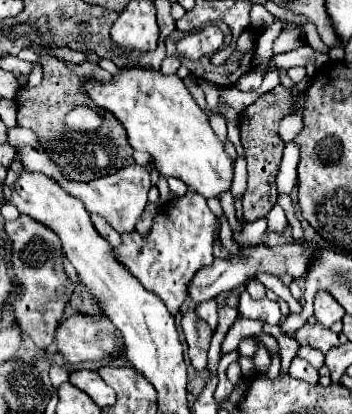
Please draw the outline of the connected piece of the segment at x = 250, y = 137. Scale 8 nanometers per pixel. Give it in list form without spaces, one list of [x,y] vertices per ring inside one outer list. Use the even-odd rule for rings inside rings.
[[[277,86],[275,90],[259,96],[247,108],[251,108],[251,120],[247,120],[245,116],[239,118],[241,144],[243,144],[243,150],[245,150],[245,158],[251,162],[249,184],[247,184],[247,192],[245,192],[245,198],[243,198],[243,216],[245,216],[247,222],[255,222],[257,218],[269,214],[269,210],[273,208],[273,204],[277,202],[277,196],[279,196],[277,186],[275,186],[275,176],[279,172],[285,142],[279,138],[277,128],[279,128],[281,118],[285,118],[287,114],[293,112],[293,96],[291,96],[289,88]]]

